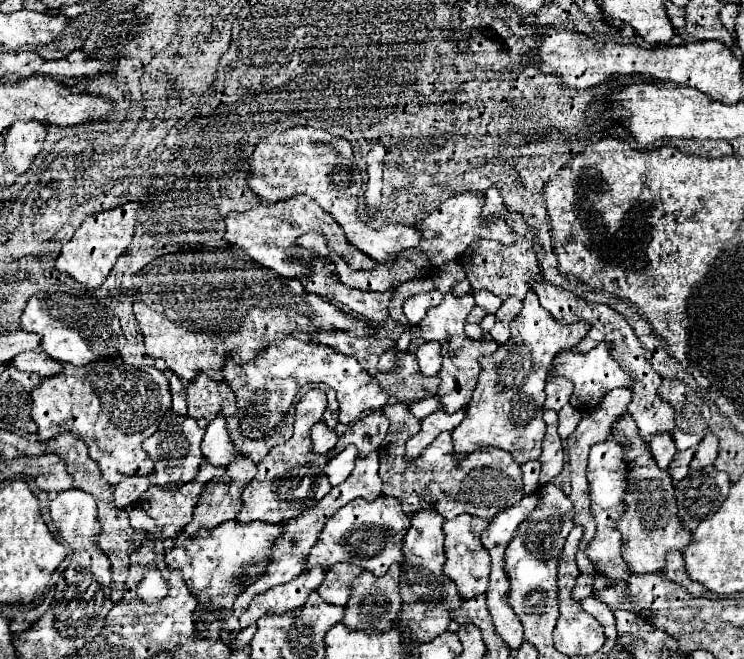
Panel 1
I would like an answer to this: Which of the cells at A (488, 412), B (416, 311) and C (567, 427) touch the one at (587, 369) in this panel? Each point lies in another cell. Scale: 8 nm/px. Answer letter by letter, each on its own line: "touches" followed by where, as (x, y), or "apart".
A: touches (555, 356)
B: apart
C: touches (575, 408)

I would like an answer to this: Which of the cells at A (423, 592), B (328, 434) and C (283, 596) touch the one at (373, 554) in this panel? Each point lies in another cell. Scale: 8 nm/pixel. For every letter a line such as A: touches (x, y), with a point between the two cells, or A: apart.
A: touches (404, 539)
B: apart
C: touches (317, 565)

